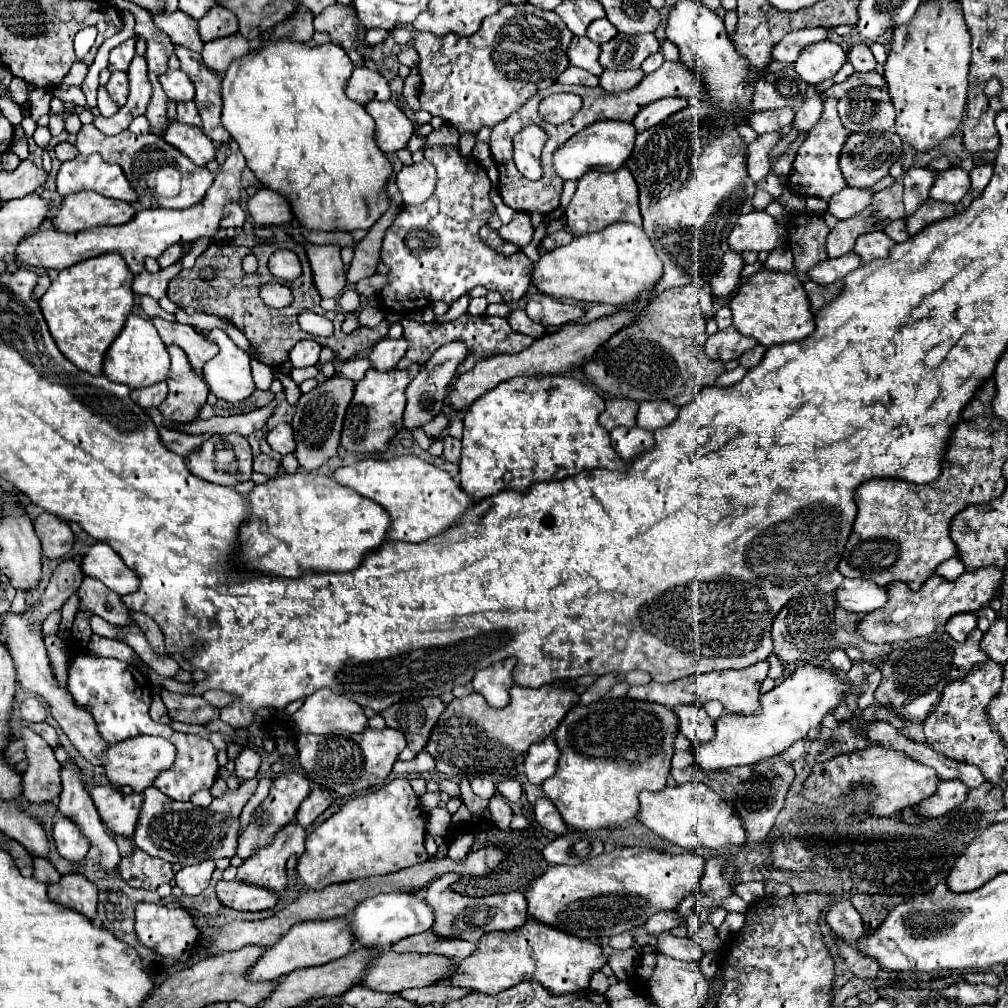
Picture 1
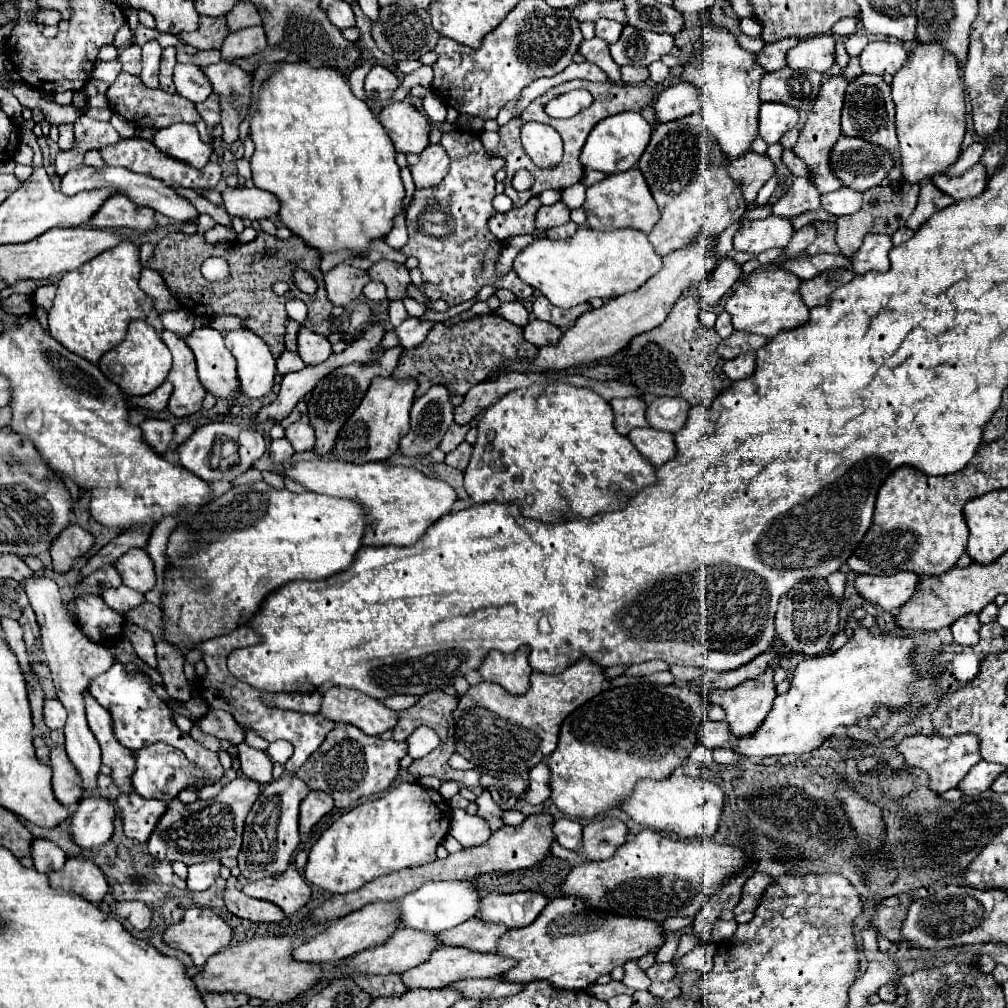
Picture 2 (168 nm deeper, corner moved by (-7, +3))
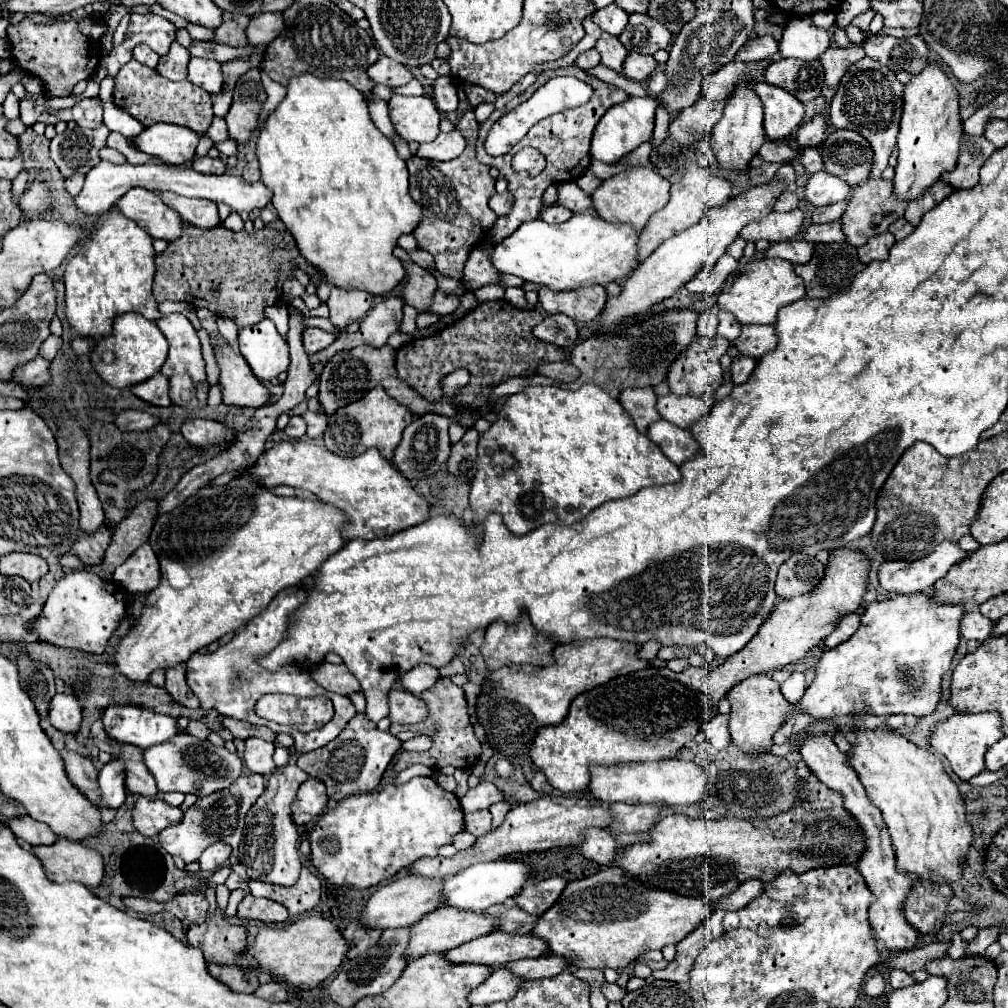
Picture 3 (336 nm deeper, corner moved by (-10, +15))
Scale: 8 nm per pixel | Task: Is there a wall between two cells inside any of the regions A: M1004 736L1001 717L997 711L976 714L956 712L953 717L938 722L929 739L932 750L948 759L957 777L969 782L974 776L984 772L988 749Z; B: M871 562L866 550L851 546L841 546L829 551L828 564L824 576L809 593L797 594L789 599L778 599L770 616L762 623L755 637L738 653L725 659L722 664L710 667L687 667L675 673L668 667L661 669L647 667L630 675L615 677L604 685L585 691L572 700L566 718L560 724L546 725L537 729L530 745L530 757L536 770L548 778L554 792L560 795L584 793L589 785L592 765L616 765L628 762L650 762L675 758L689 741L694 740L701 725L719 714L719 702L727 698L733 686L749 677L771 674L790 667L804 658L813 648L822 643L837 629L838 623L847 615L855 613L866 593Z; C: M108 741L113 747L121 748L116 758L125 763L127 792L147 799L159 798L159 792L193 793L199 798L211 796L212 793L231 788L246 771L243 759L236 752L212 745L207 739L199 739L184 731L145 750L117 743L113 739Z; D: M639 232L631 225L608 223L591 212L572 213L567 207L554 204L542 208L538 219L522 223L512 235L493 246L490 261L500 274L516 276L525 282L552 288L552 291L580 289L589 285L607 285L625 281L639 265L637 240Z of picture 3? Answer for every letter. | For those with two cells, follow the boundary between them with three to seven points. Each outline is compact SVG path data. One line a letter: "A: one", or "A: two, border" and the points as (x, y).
A: one
B: one
C: two, border (144, 750), (142, 755), (143, 763), (153, 777), (159, 791)
D: two, border (572, 213), (566, 220), (556, 223), (547, 222), (539, 218)

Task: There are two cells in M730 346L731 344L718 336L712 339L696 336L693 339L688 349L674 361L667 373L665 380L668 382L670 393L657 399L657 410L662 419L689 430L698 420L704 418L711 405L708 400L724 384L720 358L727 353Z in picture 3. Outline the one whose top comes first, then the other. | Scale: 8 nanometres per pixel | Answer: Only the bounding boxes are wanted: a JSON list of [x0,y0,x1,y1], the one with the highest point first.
[[665,336,731,400],[657,395,710,430]]

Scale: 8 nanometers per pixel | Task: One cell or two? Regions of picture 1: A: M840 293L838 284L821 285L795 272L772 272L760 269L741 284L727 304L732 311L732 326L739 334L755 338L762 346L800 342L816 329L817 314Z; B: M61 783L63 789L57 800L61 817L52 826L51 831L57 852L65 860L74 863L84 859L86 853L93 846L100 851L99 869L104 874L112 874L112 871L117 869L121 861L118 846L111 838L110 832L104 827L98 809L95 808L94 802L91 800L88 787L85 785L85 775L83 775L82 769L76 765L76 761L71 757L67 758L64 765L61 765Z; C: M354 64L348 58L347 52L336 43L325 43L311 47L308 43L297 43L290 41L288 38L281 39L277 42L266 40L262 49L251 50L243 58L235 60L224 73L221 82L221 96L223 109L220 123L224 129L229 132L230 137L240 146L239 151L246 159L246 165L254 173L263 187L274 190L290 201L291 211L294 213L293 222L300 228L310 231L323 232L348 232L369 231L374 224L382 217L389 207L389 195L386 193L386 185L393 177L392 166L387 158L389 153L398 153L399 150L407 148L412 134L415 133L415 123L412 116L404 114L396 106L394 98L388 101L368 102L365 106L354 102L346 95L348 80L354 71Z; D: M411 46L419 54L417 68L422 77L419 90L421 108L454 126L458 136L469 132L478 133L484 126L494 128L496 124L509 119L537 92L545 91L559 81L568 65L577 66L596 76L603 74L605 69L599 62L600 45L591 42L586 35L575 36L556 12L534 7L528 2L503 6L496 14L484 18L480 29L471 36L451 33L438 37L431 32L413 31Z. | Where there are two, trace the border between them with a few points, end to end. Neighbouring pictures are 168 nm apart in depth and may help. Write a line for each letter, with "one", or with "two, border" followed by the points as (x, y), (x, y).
A: two, border (803, 280), (802, 286), (808, 298), (809, 309), (814, 315)
B: two, border (61, 815), (70, 818), (77, 825), (91, 846)
C: two, border (365, 106), (365, 111), (374, 121), (374, 138), (377, 146), (386, 154)
D: two, border (574, 35), (569, 41), (566, 50), (569, 64)

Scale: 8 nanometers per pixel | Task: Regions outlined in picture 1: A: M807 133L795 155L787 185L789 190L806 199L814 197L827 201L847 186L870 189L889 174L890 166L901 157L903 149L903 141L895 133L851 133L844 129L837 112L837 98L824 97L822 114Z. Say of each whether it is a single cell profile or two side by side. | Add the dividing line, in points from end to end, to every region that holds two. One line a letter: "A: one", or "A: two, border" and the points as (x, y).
A: two, border (851, 133), (845, 139), (838, 158), (838, 168), (847, 185)

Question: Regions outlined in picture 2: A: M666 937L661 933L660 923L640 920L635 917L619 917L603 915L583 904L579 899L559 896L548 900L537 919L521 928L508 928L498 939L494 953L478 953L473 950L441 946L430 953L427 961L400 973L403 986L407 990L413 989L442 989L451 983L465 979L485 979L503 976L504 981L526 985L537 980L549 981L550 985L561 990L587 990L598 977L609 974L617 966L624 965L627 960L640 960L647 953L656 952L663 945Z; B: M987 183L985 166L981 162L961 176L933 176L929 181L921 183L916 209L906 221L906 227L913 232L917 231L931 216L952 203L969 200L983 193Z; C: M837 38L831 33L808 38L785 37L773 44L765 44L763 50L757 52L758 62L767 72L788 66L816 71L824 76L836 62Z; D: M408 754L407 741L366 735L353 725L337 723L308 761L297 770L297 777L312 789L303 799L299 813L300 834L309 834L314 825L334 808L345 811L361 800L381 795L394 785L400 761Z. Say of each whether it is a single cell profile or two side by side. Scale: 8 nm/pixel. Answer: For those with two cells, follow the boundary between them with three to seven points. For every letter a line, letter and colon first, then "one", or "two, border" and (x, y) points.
A: two, border (494, 953), (509, 957), (515, 963), (503, 975)
B: two, border (929, 181), (943, 192), (956, 201)
C: two, border (802, 38), (785, 54), (786, 65)
D: two, border (312, 790), (320, 789), (328, 792), (332, 796), (334, 807)

